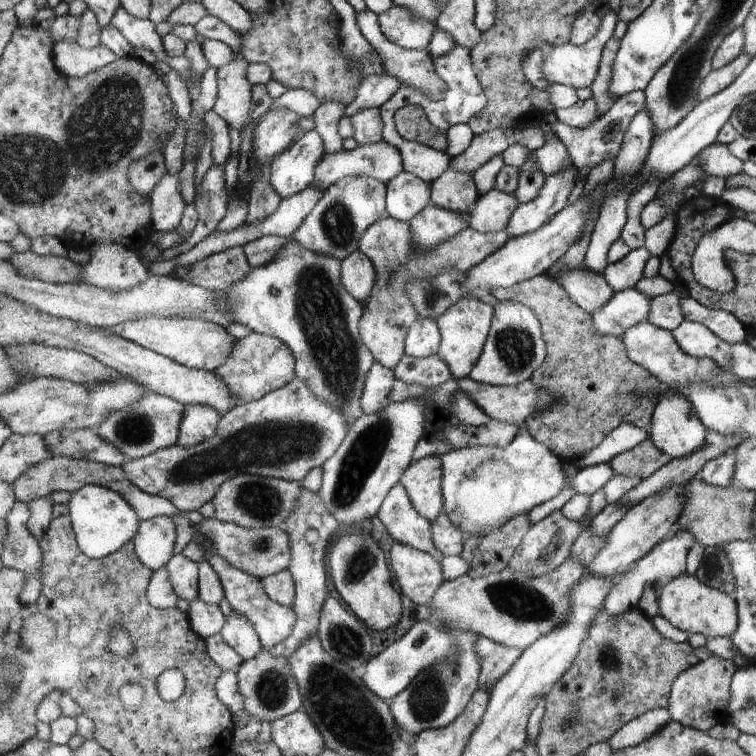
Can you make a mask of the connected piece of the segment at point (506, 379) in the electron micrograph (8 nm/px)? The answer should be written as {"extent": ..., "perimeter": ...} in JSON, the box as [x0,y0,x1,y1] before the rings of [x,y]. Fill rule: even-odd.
{"extent":[470,301,547,386],"perimeter":[[[499,301],[495,307],[490,335],[487,337],[479,362],[470,377],[488,385],[513,386],[523,384],[535,374],[537,368],[547,360],[547,344],[543,325],[537,314],[521,302]]]}

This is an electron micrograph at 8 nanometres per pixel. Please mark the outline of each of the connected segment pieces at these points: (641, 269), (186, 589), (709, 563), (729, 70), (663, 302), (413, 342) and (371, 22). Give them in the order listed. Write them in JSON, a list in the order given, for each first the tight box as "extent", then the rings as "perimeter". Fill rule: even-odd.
[{"extent":[604,246,652,292],"perimeter":[[[646,246],[633,249],[625,260],[608,265],[604,277],[615,292],[623,292],[636,287],[641,282],[641,278],[644,277],[645,267],[651,257],[652,254]]]},{"extent":[166,554,200,603],"perimeter":[[[181,554],[173,555],[166,567],[169,570],[175,592],[180,598],[187,600],[189,603],[200,598],[198,563]]]},{"extent":[697,547,734,595],"perimeter":[[[710,547],[699,564],[697,577],[703,584],[730,595],[734,591],[734,574],[725,552],[720,548]]]},{"extent":[697,52,751,102],"perimeter":[[[745,52],[739,53],[729,64],[721,68],[710,70],[710,74],[705,76],[699,84],[699,92],[697,92],[697,102],[709,98],[709,96],[721,92],[723,88],[727,88],[739,74],[747,63],[751,60],[751,56],[747,56]]]},{"extent":[648,291,686,331],"perimeter":[[[675,291],[654,298],[648,321],[670,331],[679,328],[686,321],[683,308],[681,308],[681,296]]]},{"extent":[406,317,442,357],"perimeter":[[[419,317],[410,326],[406,338],[406,354],[412,357],[430,357],[439,353],[442,343],[437,320]]]},{"extent":[357,8,447,102],"perimeter":[[[367,8],[365,12],[359,12],[357,14],[357,22],[365,38],[367,38],[373,48],[377,50],[377,54],[379,54],[379,58],[381,58],[381,64],[383,64],[383,68],[387,70],[387,75],[399,78],[401,84],[407,84],[407,86],[413,88],[413,90],[425,92],[425,94],[427,94],[431,100],[435,100],[435,102],[439,102],[439,100],[445,98],[447,84],[437,76],[433,56],[429,54],[428,50],[423,50],[423,48],[421,48],[421,50],[405,49],[391,42],[381,30],[379,15],[373,12],[371,8]]]}]

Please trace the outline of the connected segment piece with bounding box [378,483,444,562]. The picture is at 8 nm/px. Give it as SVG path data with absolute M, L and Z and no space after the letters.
M403 484L391 489L378 518L396 542L429 552L439 562L443 560L443 552L433 542L433 523L415 508Z

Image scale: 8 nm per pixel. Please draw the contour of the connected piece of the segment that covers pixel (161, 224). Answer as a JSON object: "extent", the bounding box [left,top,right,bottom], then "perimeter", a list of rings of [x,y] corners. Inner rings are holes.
{"extent":[151,171,185,232],"perimeter":[[[177,171],[177,174],[165,174],[163,176],[163,180],[155,186],[155,190],[151,192],[151,204],[152,204],[152,210],[153,210],[153,220],[154,220],[154,230],[155,231],[161,231],[161,232],[171,232],[171,230],[175,231],[177,228],[179,228],[179,224],[181,224],[181,218],[183,218],[183,212],[185,212],[185,200],[183,200],[183,196],[181,196],[181,186],[179,185],[179,176]]]}

